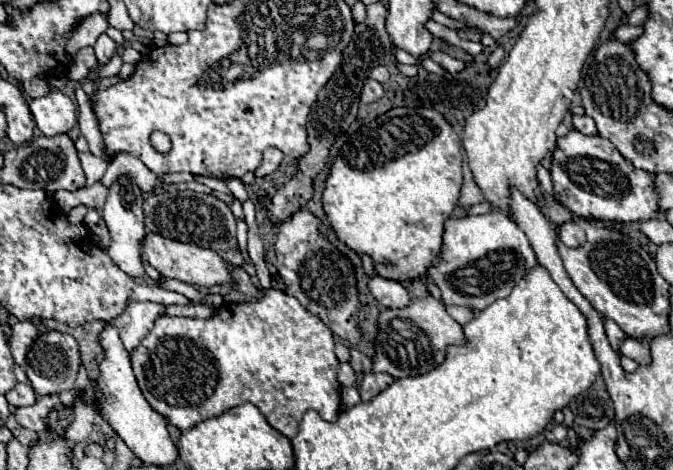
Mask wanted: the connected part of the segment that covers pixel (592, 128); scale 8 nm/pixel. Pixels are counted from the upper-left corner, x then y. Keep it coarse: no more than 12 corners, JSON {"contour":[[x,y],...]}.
{"contour":[[572,116],[574,128],[582,134],[596,134],[590,116]]}

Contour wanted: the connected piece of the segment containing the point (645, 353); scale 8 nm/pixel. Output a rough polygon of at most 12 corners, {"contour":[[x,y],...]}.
{"contour":[[626,338],[620,354],[632,358],[640,366],[652,362],[648,342]]}

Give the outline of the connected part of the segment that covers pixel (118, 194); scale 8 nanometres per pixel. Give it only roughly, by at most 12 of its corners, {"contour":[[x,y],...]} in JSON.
{"contour":[[122,178],[110,186],[102,218],[108,256],[144,278],[142,192]]}

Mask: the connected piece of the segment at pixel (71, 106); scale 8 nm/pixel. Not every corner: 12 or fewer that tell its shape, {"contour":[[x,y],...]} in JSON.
{"contour":[[60,90],[28,102],[44,136],[76,126],[76,104]]}

